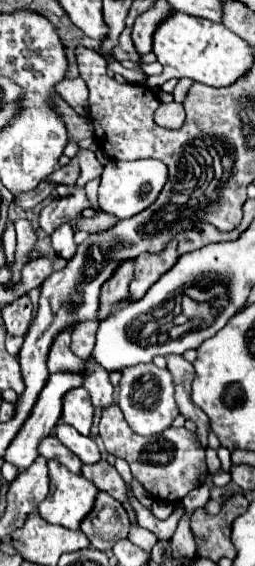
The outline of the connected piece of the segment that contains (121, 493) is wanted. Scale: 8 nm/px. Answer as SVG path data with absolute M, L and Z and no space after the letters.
M99 461L95 465L83 465L83 471L81 475L85 479L89 479L99 491L105 491L109 493L111 497L115 497L123 507L127 507L127 513L131 517L131 525L137 525L137 519L135 519L135 511L127 499L127 485L125 481L121 479L121 475L117 473L115 467L111 467L107 461Z

